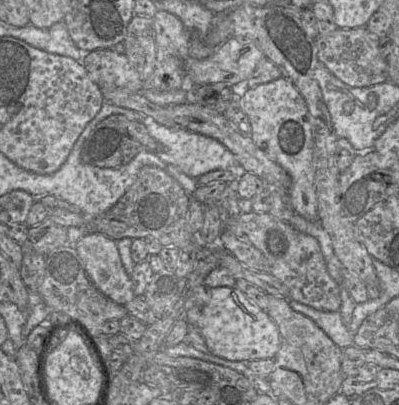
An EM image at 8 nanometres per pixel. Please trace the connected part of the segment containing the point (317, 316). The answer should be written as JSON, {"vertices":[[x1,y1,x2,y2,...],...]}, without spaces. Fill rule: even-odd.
{"vertices":[[289,300,290,307,313,320,340,349,353,345,353,337,342,321,339,311,320,311,297,301]]}

